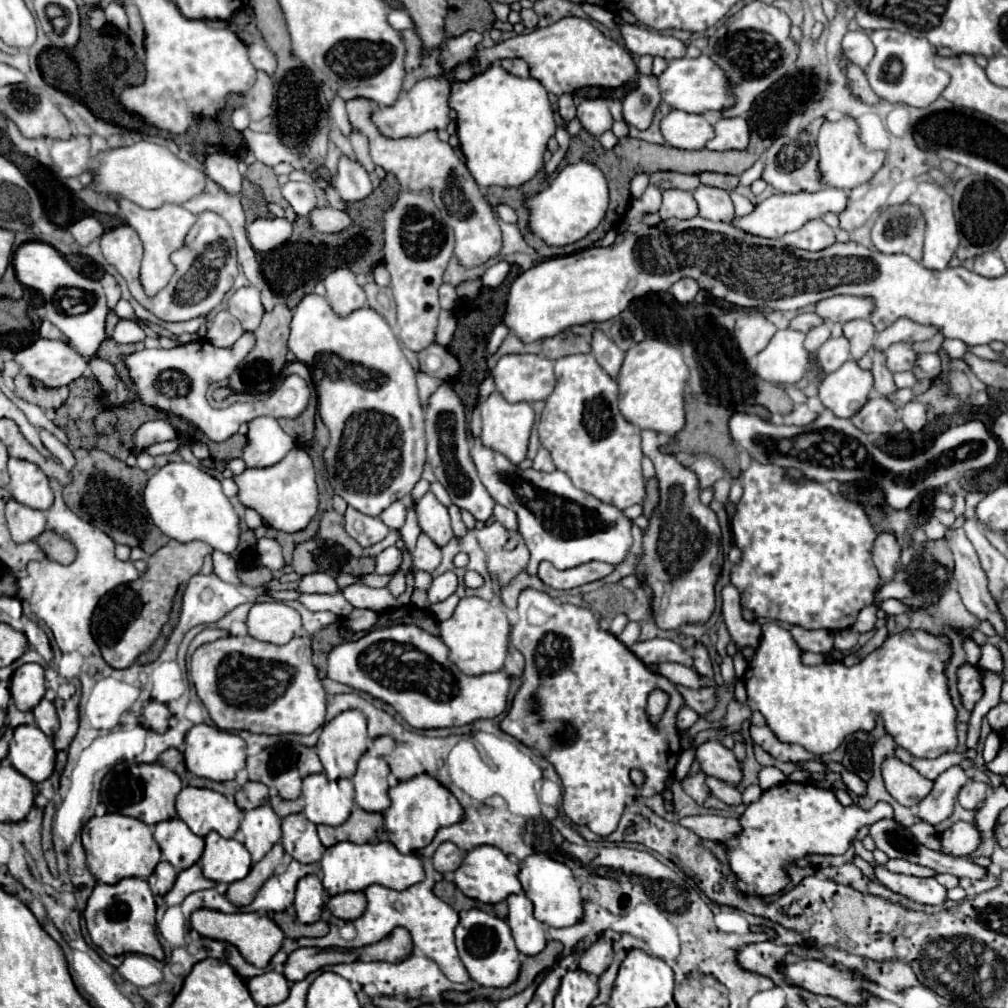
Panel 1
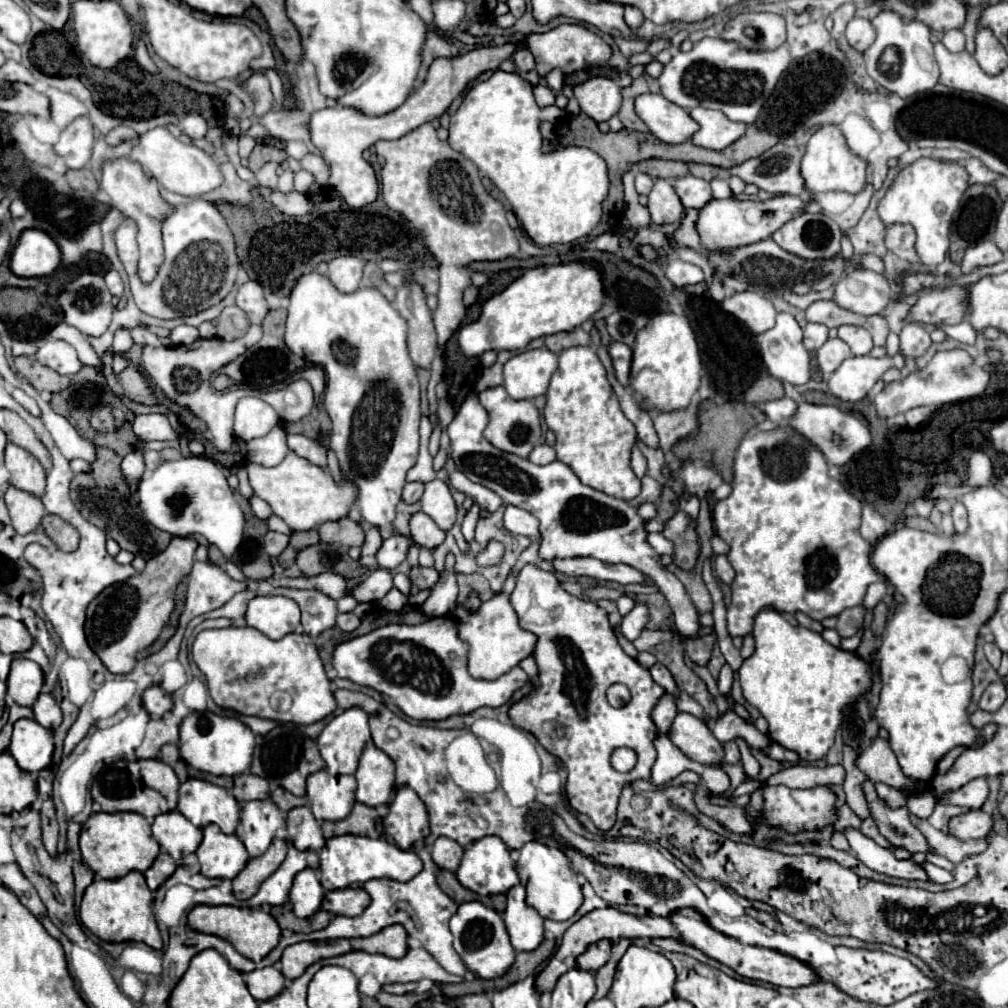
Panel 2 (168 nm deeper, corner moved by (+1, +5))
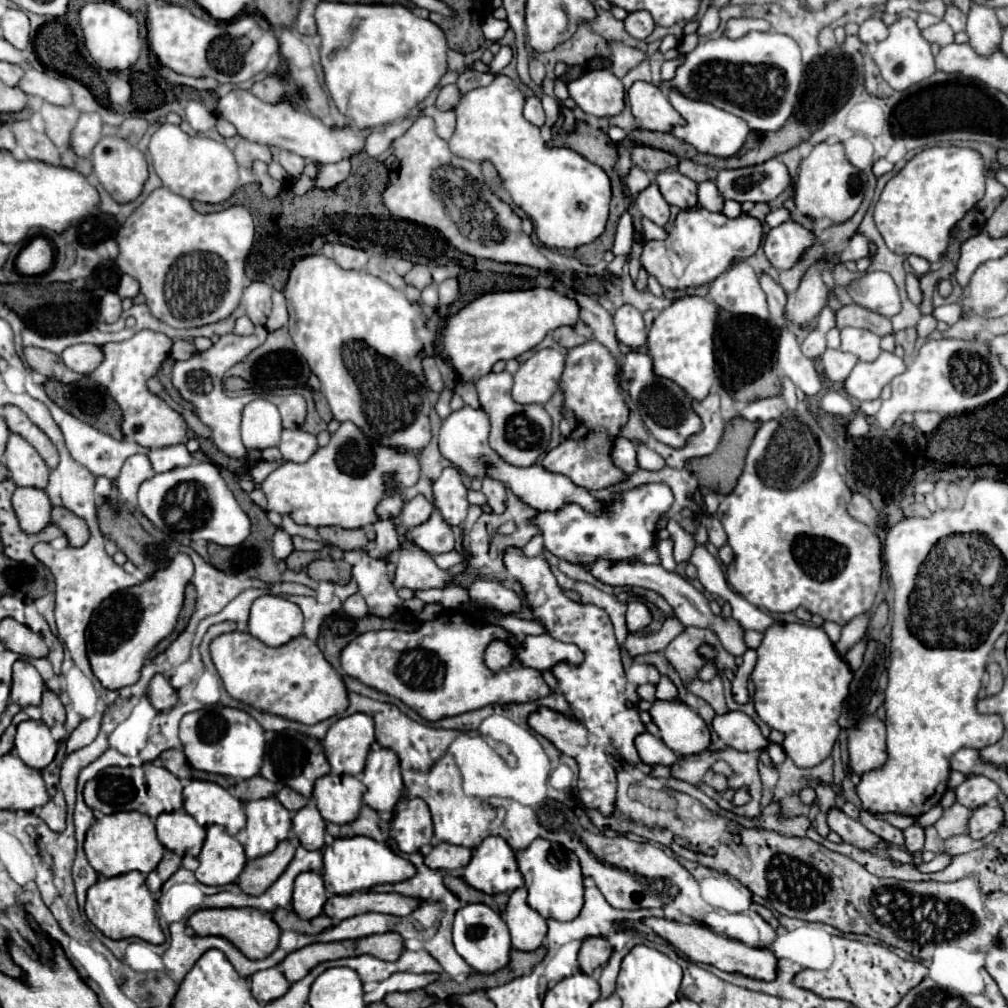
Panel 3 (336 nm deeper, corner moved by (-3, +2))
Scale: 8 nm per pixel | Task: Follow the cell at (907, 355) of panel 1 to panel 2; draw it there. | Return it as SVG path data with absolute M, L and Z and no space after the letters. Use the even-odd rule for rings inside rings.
M919 322L907 324L901 330L899 338L901 338L901 354L909 356L909 358L917 358L917 356L925 354L931 346L929 330L923 328L923 324L919 324Z

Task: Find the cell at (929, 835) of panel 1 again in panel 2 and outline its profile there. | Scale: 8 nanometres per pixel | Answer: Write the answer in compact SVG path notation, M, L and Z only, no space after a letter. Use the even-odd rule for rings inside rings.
M921 792L921 794L915 794L915 796L909 796L907 798L907 808L911 814L923 818L923 812L933 812L937 800L931 792Z

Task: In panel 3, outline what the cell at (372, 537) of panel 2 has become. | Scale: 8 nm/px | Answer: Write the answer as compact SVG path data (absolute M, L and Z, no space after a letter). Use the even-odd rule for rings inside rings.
M365 551L361 561L353 565L353 579L359 585L359 593L367 601L369 613L377 617L391 617L403 607L403 601L397 597L397 589L387 579L385 565L385 559L371 559Z

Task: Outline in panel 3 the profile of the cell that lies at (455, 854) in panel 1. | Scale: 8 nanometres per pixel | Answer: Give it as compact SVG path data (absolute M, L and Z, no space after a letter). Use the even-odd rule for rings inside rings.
M451 843L435 845L431 853L425 857L425 863L431 869L439 869L439 871L455 871L465 867L469 861L471 861L471 849Z

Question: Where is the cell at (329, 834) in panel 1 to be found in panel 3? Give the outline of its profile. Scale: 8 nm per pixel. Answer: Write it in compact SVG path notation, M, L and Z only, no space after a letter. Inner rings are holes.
M363 805L361 813L355 821L345 823L345 825L329 825L329 833L333 837L355 837L355 835L365 835L375 841L387 841L387 833L381 827L381 819L377 811L371 807Z

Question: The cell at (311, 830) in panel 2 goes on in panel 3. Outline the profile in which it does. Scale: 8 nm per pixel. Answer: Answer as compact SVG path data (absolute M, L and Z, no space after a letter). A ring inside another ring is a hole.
M313 803L295 813L293 831L305 849L309 849L309 851L323 849L323 845L325 845L325 821Z

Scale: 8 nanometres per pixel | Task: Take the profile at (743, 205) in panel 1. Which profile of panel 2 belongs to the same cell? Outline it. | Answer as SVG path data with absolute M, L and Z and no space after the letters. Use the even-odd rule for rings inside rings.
M715 178L715 180L709 182L709 186L711 186L711 192L713 192L713 198L733 198L731 188L729 188L729 184L725 180Z

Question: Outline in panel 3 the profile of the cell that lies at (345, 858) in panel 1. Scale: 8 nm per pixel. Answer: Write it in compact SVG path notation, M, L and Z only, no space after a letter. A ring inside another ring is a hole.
M345 837L335 839L331 845L323 849L325 867L323 879L329 895L349 895L355 891L369 891L379 883L401 883L403 879L411 879L415 875L415 865L401 855L393 853L387 845L377 843L369 837Z

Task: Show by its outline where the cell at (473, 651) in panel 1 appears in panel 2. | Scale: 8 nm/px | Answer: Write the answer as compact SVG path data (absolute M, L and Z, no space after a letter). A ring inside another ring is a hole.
M509 574L501 594L483 602L477 612L469 612L463 606L457 606L455 618L459 624L459 636L469 644L469 674L481 680L497 680L515 668L521 660L533 654L537 636L519 626L517 614L509 602L509 596L515 588L515 574Z

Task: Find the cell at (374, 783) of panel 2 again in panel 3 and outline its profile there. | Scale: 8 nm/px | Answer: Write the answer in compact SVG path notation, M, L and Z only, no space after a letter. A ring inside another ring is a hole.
M375 747L361 773L361 783L367 787L363 801L375 811L393 811L401 799L403 781L399 757L385 747Z

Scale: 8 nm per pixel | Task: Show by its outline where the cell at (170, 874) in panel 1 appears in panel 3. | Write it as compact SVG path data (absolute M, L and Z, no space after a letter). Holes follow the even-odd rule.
M167 851L155 871L157 871L157 875L161 877L161 881L167 881L179 867L181 867L181 857L175 855L173 851Z

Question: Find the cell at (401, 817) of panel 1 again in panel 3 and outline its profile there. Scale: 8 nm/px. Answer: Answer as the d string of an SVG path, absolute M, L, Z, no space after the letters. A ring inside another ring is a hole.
M409 799L391 821L391 837L403 853L417 853L433 839L433 821L423 799Z

